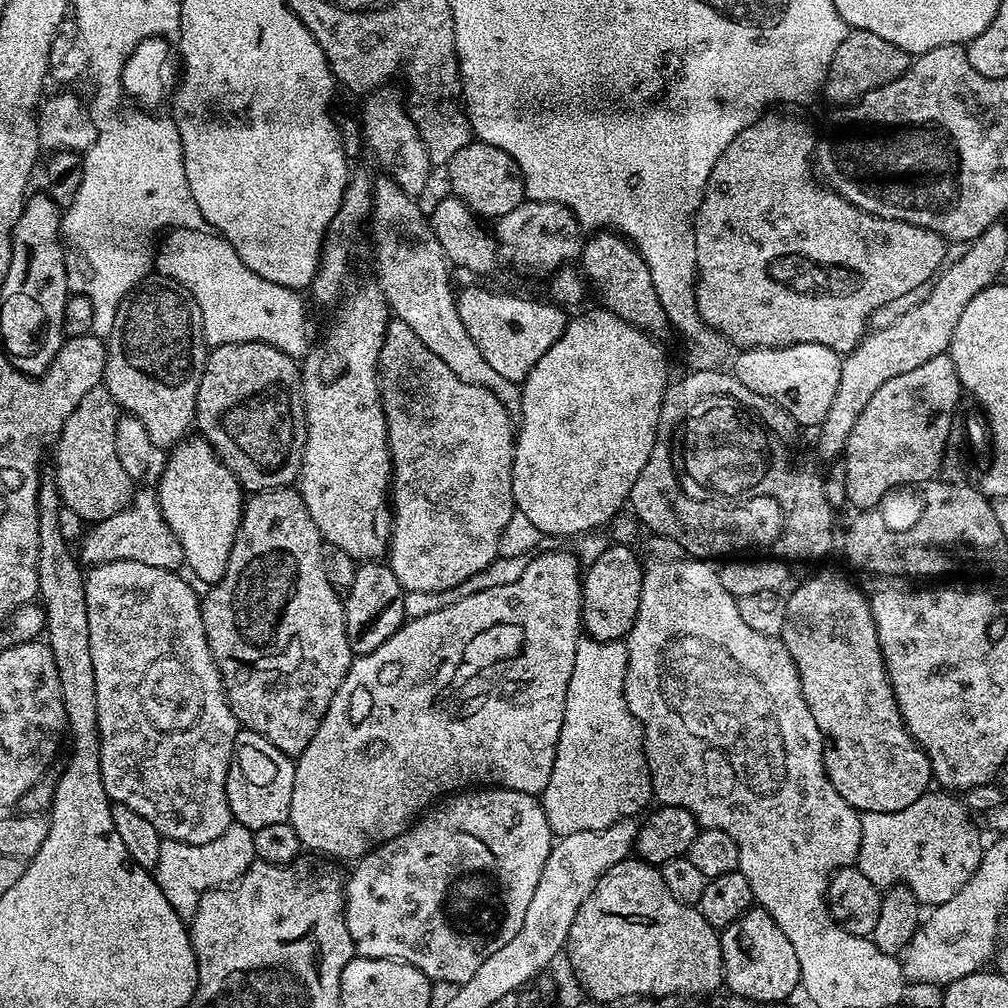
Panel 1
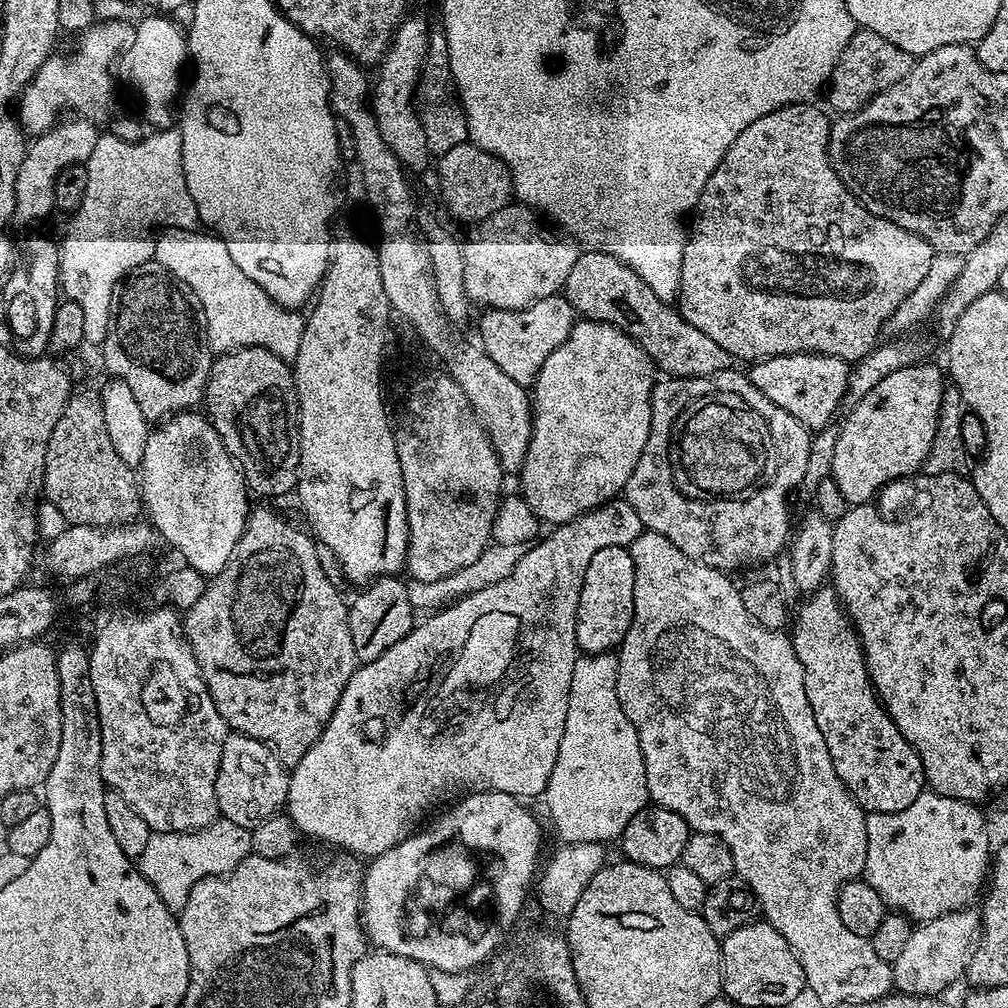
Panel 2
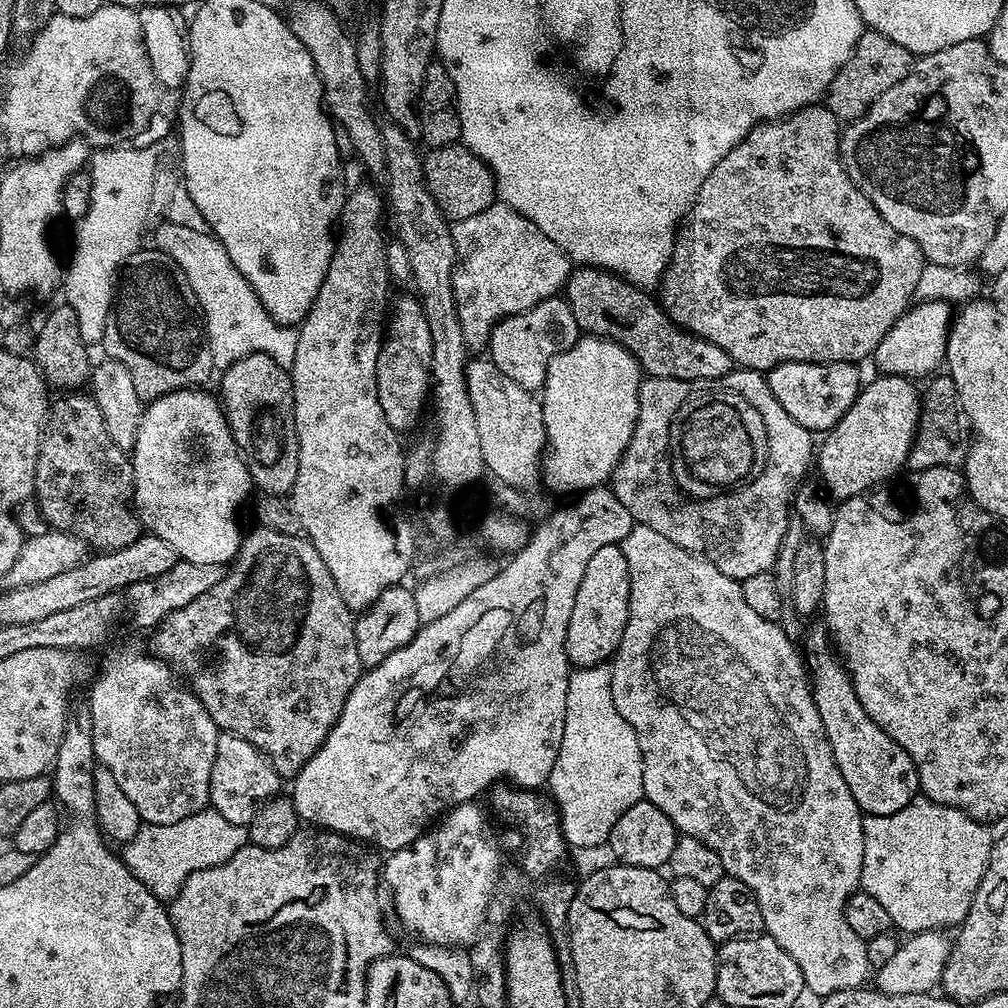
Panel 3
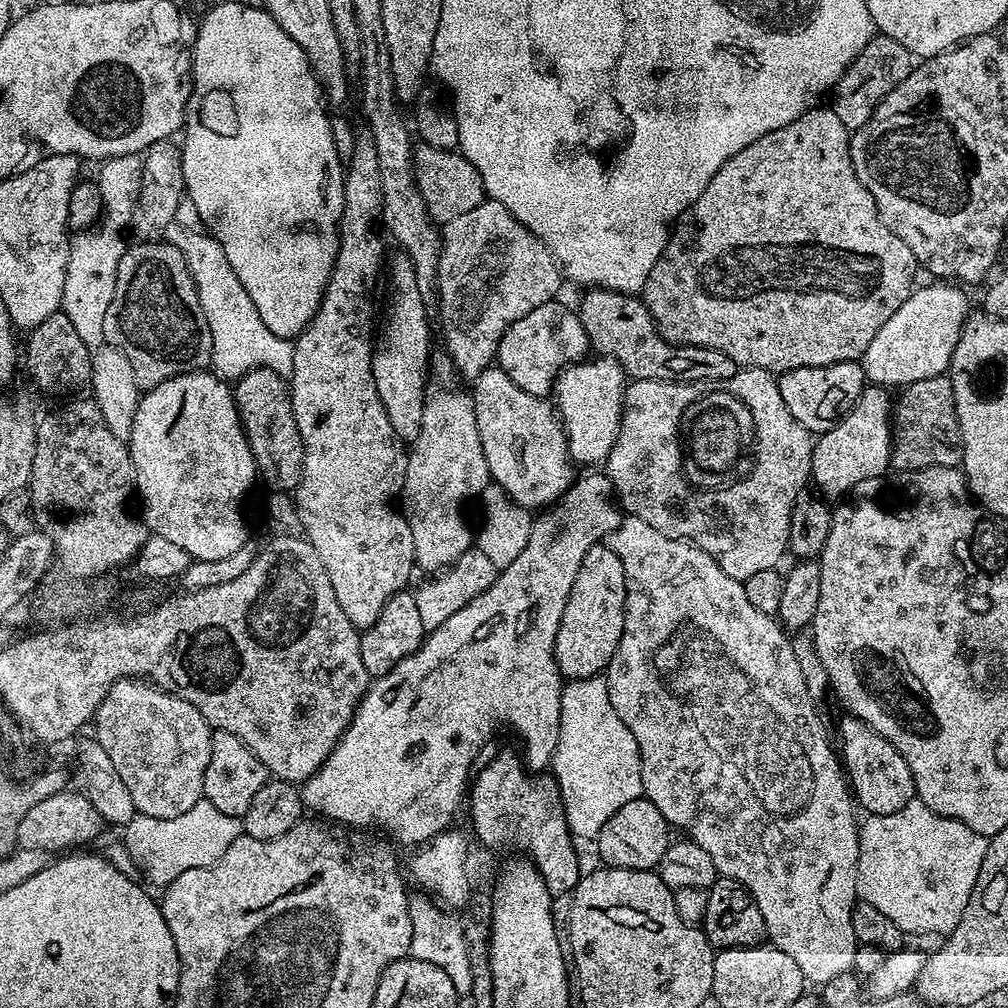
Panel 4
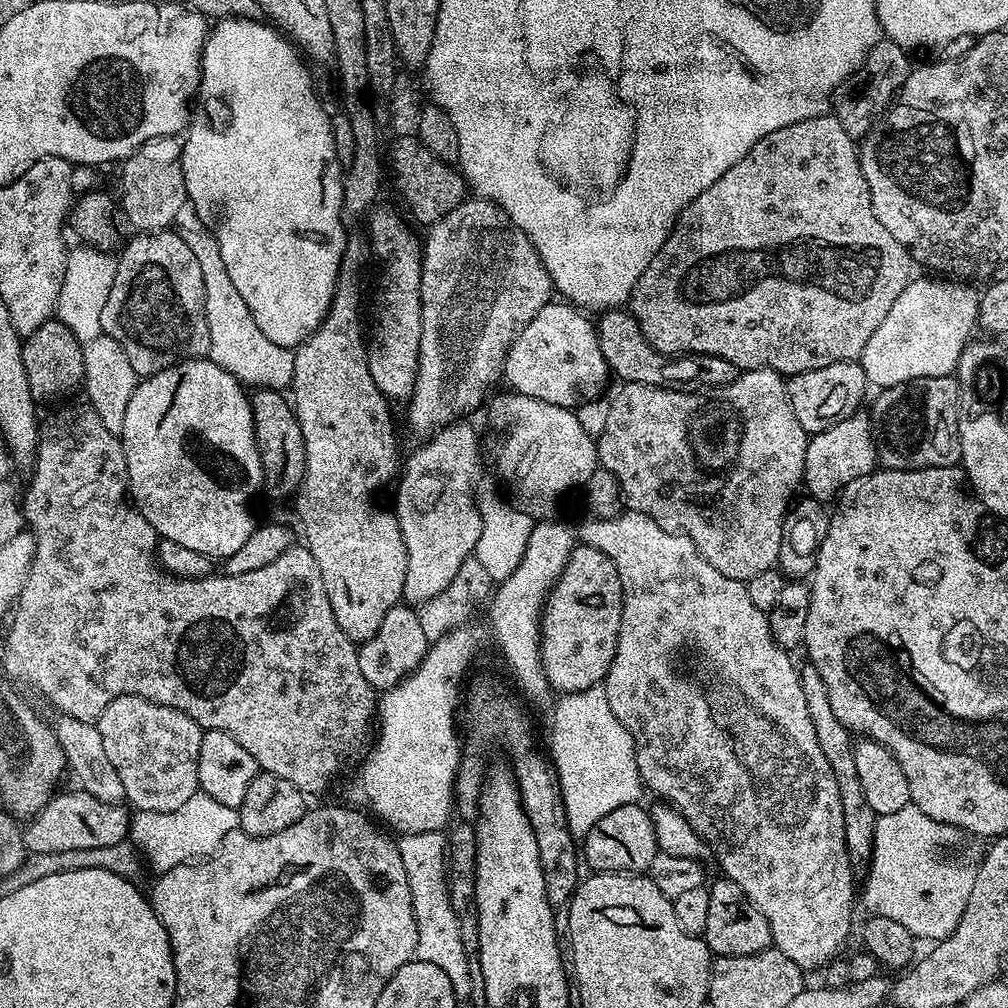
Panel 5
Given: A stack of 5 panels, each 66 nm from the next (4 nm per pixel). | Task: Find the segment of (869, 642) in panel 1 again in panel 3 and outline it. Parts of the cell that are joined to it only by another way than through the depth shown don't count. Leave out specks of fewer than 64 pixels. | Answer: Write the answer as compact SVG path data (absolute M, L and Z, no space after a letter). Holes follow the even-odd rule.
M819 626L807 633L806 668L810 673L814 706L818 706L818 718L822 718L822 726L826 730L826 738L830 742L830 750L834 754L834 762L846 778L846 786L850 786L850 794L854 794L854 802L858 802L861 812L867 815L892 815L902 810L920 792L920 771L916 764L866 714L862 702L858 702L858 694L852 685L852 675L838 659L837 653L830 650L830 637L827 627Z

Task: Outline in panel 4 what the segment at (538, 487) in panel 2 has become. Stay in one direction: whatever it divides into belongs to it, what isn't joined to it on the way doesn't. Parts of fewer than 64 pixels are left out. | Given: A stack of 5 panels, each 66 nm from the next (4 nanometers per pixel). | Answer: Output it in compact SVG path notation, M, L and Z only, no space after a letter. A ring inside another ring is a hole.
M609 356L585 358L578 364L571 364L556 377L554 407L568 436L568 454L577 465L600 466L607 461L618 438L625 387L626 377L622 366L618 366L618 362Z

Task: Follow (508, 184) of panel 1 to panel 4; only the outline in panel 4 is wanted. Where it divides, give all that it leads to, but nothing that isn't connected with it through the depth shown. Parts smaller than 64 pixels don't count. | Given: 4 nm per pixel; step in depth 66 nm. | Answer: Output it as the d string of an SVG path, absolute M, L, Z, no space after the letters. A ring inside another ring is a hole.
M420 142L412 149L412 161L416 185L437 225L442 226L450 222L450 218L458 218L458 214L474 210L474 206L486 199L482 174L474 170L474 166L464 157L463 152L451 148L435 148Z

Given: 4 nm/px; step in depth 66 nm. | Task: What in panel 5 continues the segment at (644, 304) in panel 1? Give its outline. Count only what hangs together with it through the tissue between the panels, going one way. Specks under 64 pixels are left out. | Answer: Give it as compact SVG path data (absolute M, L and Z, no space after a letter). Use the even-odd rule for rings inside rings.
M604 310L599 313L600 320L595 321L596 333L598 334L598 346L602 346L602 358L606 358L608 371L613 377L617 376L617 381L626 384L645 384L655 388L675 388L677 390L705 390L704 388L727 389L730 382L734 382L738 375L738 370L734 362L726 362L726 358L718 358L710 354L693 356L685 354L682 356L666 356L663 352L654 350L650 342L642 334L638 322L633 318L628 310Z

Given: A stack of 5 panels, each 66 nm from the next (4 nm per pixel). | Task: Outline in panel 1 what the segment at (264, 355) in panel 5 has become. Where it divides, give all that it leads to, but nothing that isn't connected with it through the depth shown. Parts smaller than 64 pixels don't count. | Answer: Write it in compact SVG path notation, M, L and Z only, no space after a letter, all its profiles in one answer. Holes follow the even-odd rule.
M172 228L159 241L154 268L159 275L168 276L194 294L202 311L204 339L209 347L262 341L295 360L307 355L310 340L301 293L295 288L278 286L278 282L266 282L262 274L254 274L238 258L238 250L215 231Z

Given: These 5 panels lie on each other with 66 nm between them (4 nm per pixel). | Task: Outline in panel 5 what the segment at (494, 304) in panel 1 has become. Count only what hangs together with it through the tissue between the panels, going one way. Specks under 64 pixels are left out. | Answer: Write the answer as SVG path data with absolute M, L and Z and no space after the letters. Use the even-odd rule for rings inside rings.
M549 302L534 314L534 322L530 322L520 331L518 338L510 346L504 363L503 379L508 380L507 387L511 391L529 396L542 402L550 402L554 406L575 409L576 403L583 396L594 395L607 380L610 380L608 363L602 358L602 346L598 346L598 334L596 325L590 319L587 320L581 309L567 303Z

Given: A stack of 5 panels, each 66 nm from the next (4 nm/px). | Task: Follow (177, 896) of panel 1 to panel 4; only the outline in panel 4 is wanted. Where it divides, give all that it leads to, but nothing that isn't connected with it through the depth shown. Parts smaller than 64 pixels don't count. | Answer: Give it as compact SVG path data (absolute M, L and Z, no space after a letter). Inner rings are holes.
M201 798L194 806L190 806L190 810L186 810L186 814L178 814L178 818L150 818L137 814L130 823L123 825L122 832L129 858L138 867L144 868L143 879L149 885L166 886L174 882L178 874L186 874L186 870L218 862L218 858L226 854L230 842L244 835L244 822L239 816L222 814L222 810Z

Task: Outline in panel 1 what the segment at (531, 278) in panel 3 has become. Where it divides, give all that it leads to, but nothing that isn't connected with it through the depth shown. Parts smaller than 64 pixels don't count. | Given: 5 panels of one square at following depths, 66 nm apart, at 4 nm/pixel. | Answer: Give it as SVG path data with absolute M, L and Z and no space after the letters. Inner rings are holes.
M525 198L518 206L514 206L514 210L510 210L510 214L499 217L495 224L495 239L503 247L504 244L508 247L518 267L529 268L532 272L551 274L557 268L571 265L584 248L585 237L578 218L565 204L558 202Z

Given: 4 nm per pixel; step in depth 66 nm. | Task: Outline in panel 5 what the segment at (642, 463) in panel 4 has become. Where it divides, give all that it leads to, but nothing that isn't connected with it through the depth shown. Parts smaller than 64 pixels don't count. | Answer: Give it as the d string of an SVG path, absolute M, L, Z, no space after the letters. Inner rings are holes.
M750 368L741 371L736 380L728 384L726 407L740 419L740 445L731 468L708 475L697 464L696 455L689 451L685 439L696 413L702 408L699 391L626 383L619 387L616 397L608 404L604 425L595 442L599 467L614 474L620 484L623 503L633 512L646 514L655 524L662 526L662 530L688 536L702 558L706 558L718 574L726 574L726 578L746 582L754 578L754 574L762 574L762 570L777 567L784 515L793 503L796 487L799 489L804 479L806 446L810 439L810 433L800 425L798 418L794 418L785 377L769 368Z

